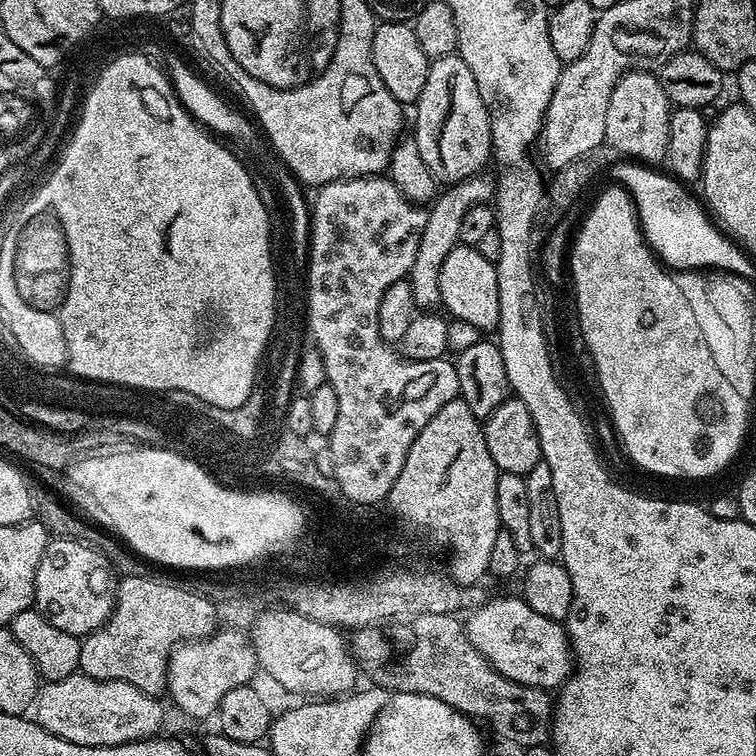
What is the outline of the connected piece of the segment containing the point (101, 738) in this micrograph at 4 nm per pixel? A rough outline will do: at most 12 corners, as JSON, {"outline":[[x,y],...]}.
{"outline":[[77,674],[37,691],[34,719],[78,746],[147,740],[160,702]]}

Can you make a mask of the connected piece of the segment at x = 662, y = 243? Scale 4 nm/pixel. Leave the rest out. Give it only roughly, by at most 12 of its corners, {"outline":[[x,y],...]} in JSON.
{"outline":[[611,169],[672,270],[747,273],[745,253],[681,181]]}

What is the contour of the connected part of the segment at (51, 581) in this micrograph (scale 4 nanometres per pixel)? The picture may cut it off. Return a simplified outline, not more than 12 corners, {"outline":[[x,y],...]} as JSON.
{"outline":[[49,539],[35,611],[81,638],[116,607],[103,551]]}

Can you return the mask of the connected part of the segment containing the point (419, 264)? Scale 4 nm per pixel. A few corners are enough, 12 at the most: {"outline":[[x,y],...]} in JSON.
{"outline":[[484,174],[445,187],[406,277],[417,309],[440,304],[442,262],[460,244],[462,218],[489,203]]}

